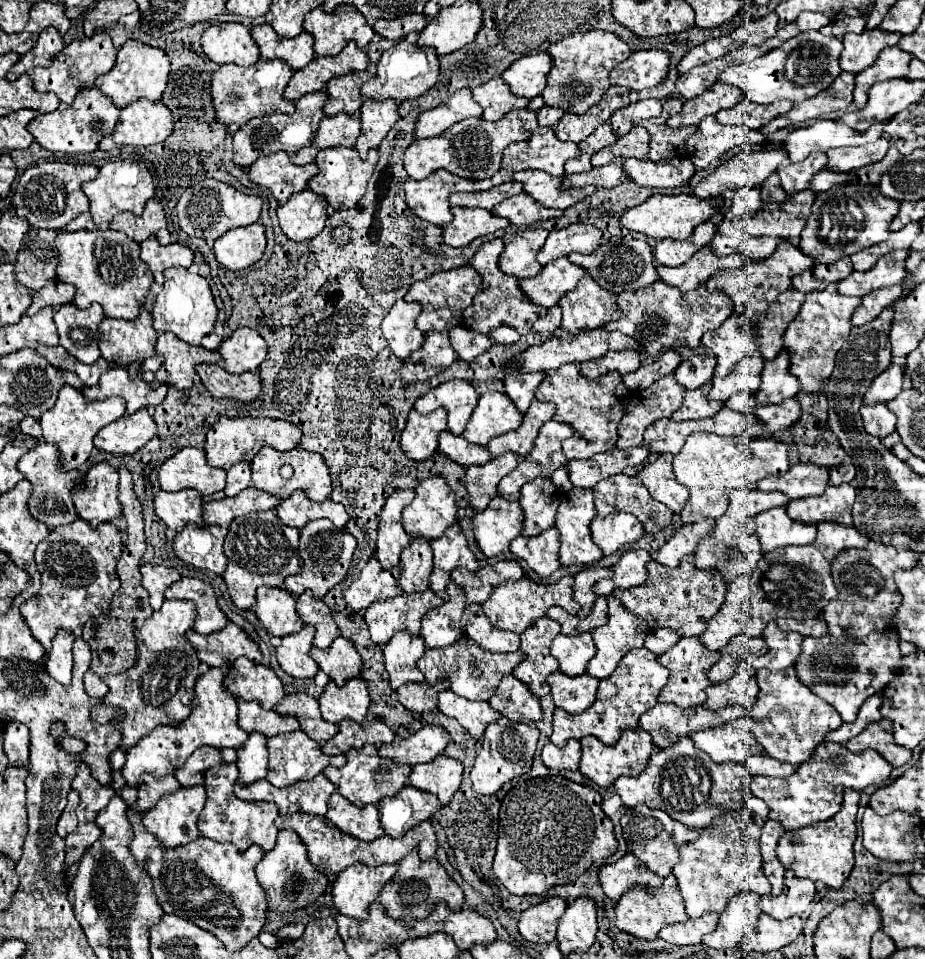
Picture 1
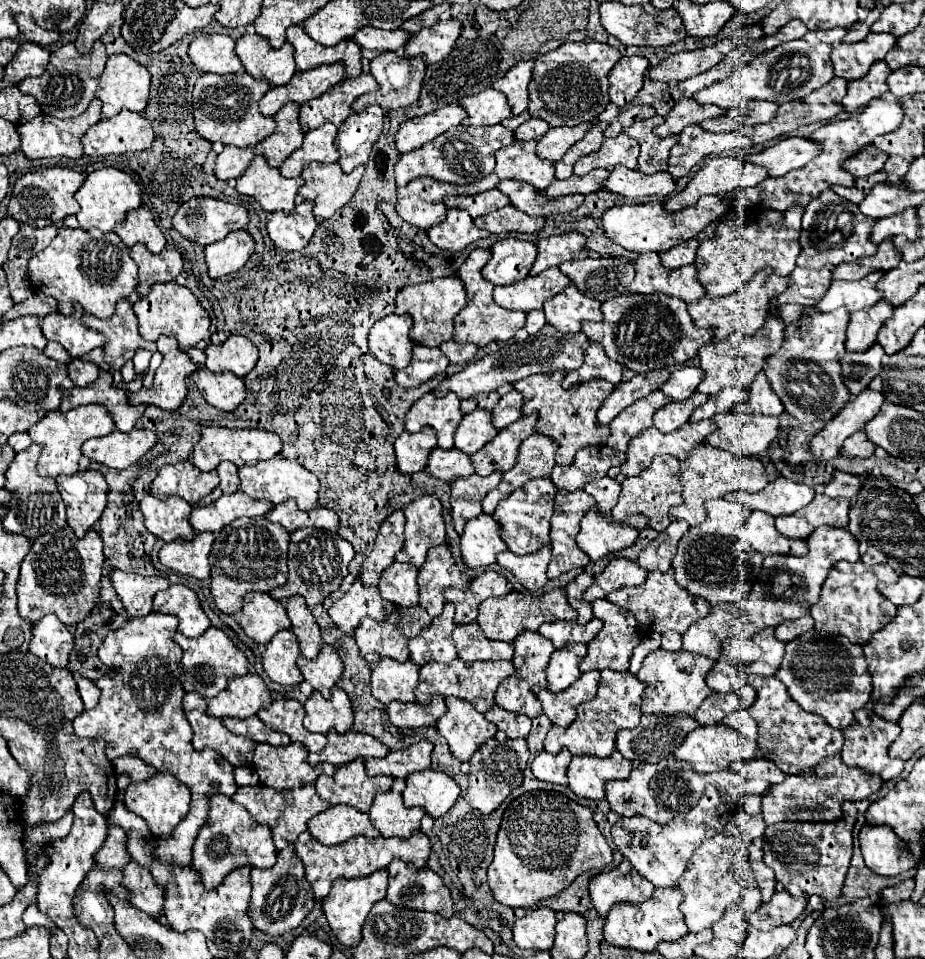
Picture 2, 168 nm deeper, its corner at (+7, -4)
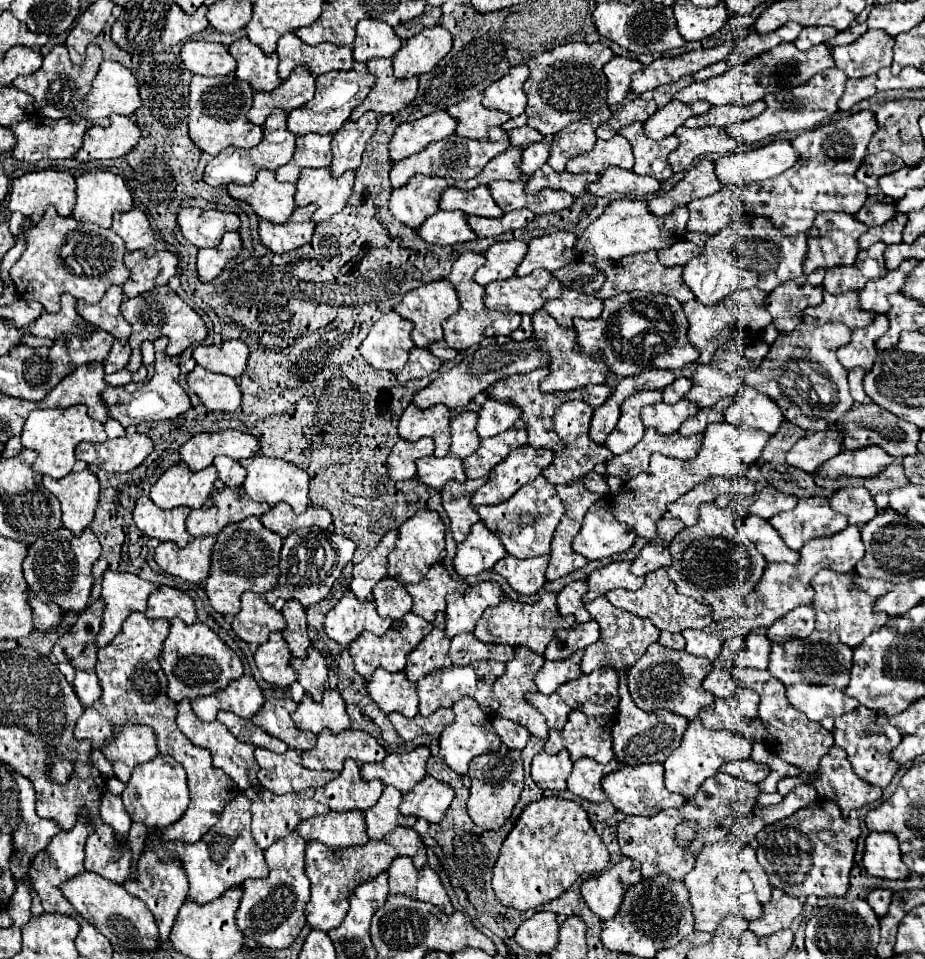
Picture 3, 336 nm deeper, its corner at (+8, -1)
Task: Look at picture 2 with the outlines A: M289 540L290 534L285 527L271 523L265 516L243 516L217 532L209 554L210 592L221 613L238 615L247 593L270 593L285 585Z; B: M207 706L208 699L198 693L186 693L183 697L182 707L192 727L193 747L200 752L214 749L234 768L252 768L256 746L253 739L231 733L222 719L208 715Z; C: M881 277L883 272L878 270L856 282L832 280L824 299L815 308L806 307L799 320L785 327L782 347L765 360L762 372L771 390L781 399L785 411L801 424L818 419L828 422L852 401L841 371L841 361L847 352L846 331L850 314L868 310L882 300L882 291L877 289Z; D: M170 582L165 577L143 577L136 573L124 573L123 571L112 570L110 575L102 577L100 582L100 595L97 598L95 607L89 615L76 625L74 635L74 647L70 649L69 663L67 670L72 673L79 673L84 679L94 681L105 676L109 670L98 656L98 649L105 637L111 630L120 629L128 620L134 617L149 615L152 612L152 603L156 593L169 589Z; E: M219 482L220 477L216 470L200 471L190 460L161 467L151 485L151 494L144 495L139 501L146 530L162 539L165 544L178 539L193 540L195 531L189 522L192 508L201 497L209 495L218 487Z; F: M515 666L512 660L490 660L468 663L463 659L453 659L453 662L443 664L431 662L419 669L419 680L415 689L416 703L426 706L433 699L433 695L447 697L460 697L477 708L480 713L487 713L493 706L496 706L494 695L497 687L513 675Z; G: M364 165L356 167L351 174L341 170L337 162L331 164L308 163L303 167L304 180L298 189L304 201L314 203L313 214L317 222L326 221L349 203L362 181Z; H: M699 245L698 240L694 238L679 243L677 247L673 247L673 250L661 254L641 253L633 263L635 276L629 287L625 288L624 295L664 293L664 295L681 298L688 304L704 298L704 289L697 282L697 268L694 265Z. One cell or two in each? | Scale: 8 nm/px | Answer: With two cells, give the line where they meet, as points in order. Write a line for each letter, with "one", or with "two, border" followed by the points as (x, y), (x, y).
A: one
B: one
C: two, border (813, 308), (820, 313), (827, 313), (836, 307), (843, 306), (850, 313)
D: two, border (110, 575), (110, 584), (124, 607), (128, 619)
E: two, border (151, 494), (161, 499), (172, 495), (180, 496), (192, 507)
F: one
G: one
H: two, border (659, 254), (660, 262), (667, 268), (676, 268), (689, 263), (693, 264)

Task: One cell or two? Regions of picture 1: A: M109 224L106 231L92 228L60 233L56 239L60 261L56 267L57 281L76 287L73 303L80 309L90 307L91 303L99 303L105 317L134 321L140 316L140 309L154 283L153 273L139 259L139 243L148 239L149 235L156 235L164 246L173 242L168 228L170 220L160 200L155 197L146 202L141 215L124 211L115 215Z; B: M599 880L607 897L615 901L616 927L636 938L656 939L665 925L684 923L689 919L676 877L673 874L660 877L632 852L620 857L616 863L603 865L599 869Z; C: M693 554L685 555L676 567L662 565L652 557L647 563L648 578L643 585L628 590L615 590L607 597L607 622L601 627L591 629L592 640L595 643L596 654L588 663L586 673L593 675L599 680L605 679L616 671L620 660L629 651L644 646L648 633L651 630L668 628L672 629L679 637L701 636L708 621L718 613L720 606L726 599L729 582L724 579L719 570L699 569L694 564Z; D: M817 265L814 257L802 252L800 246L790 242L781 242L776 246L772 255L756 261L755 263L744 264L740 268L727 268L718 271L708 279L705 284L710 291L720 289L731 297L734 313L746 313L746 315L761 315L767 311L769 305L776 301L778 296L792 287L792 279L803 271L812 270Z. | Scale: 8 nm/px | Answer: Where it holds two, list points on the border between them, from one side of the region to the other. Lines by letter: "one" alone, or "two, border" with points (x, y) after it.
A: two, border (109, 228), (125, 232), (138, 243)
B: two, border (663, 878), (660, 884), (655, 887), (646, 887), (638, 884), (631, 886), (616, 902)
C: two, border (611, 595), (631, 613), (640, 616), (647, 623), (650, 630)
D: one

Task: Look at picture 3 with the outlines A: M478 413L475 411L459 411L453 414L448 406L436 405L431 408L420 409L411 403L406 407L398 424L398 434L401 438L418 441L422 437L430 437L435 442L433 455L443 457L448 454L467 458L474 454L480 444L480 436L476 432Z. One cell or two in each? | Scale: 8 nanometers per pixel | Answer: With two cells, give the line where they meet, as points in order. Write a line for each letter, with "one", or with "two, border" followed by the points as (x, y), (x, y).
A: two, border (453, 414), (450, 423), (449, 453)

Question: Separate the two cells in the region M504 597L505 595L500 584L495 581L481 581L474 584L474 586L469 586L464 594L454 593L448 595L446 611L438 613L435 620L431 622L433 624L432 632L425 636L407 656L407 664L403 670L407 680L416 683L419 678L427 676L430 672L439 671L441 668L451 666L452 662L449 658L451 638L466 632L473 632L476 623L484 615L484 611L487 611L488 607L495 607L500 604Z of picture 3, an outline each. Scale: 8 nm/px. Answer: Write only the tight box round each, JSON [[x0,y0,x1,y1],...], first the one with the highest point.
[[445,582,505,639],[404,612,452,683]]

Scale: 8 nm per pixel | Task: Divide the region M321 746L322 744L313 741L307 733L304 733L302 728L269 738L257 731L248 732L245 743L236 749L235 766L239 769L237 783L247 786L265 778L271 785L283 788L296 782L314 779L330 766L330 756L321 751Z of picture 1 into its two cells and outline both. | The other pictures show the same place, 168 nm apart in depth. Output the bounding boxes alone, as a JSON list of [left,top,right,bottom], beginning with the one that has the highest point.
[[266,728,330,788],[236,731,268,785]]

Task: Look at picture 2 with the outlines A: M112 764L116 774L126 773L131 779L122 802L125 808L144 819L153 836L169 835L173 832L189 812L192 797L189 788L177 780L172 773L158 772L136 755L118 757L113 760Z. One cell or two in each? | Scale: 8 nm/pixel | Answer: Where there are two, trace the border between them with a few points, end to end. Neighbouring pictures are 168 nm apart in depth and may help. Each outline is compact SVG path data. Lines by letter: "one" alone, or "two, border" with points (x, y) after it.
A: two, border (158, 772), (136, 782), (131, 782)

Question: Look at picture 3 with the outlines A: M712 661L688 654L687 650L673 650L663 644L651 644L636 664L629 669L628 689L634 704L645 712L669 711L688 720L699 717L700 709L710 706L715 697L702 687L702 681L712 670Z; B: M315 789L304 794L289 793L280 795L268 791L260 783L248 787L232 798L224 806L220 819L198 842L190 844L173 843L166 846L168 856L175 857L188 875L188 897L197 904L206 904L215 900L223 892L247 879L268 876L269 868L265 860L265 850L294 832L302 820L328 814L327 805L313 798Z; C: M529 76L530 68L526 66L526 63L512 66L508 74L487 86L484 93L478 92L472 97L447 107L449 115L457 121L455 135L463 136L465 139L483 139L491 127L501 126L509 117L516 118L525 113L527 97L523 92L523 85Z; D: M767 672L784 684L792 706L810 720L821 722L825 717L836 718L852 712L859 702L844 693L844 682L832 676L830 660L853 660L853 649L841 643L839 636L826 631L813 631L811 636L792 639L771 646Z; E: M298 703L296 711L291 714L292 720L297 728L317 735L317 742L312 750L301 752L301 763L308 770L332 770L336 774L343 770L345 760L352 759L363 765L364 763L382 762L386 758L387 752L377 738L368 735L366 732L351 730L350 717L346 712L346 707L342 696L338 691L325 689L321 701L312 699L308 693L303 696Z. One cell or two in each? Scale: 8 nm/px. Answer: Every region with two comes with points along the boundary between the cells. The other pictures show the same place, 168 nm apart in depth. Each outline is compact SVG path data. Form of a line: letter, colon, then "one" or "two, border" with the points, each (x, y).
A: one
B: two, border (242, 791), (250, 801), (251, 836), (264, 850)
C: two, border (483, 93), (481, 102), (486, 107), (497, 108), (509, 116)
D: one
E: two, border (348, 729), (333, 732), (325, 728), (317, 735)

